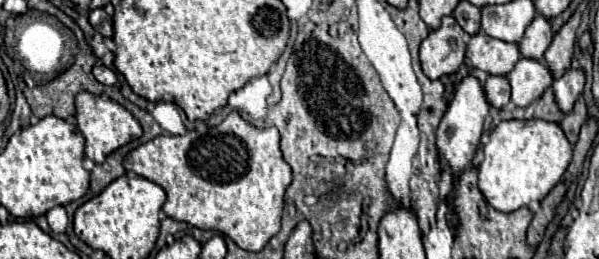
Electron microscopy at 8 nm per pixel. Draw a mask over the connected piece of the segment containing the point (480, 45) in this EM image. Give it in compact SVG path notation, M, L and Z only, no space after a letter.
M480 30L478 34L470 36L466 56L470 58L474 68L484 70L486 74L506 76L510 68L514 68L514 64L518 62L520 50L518 44L496 40Z

